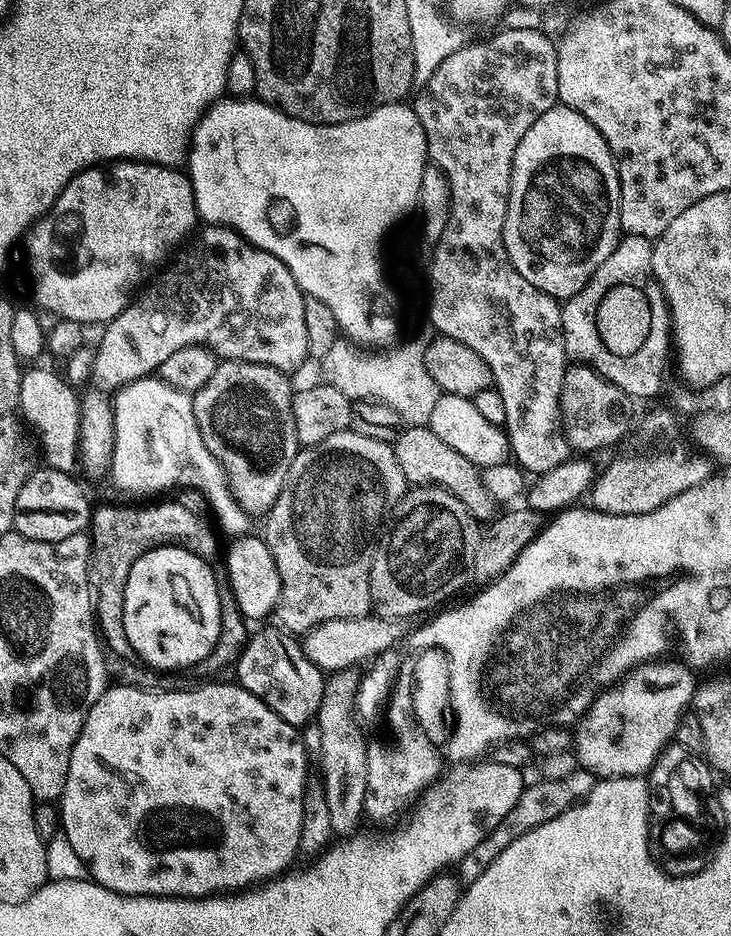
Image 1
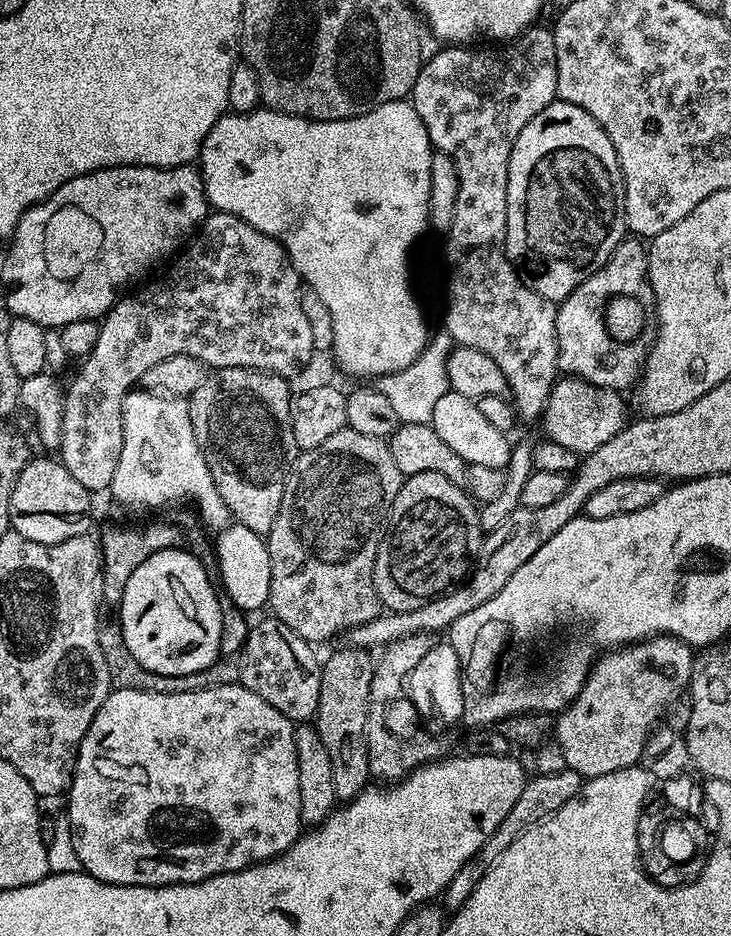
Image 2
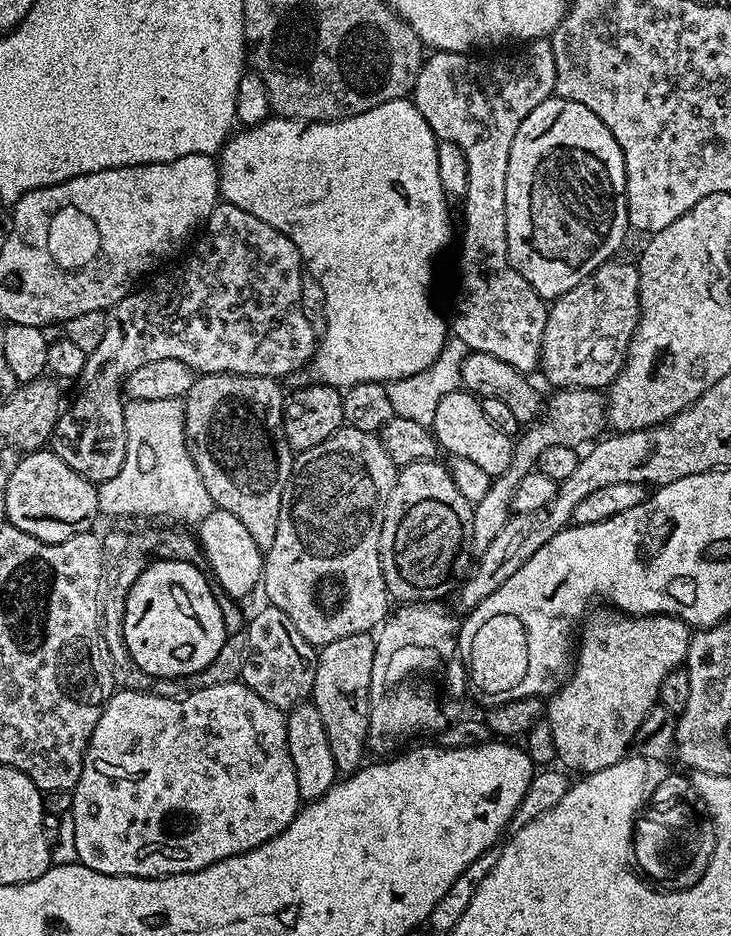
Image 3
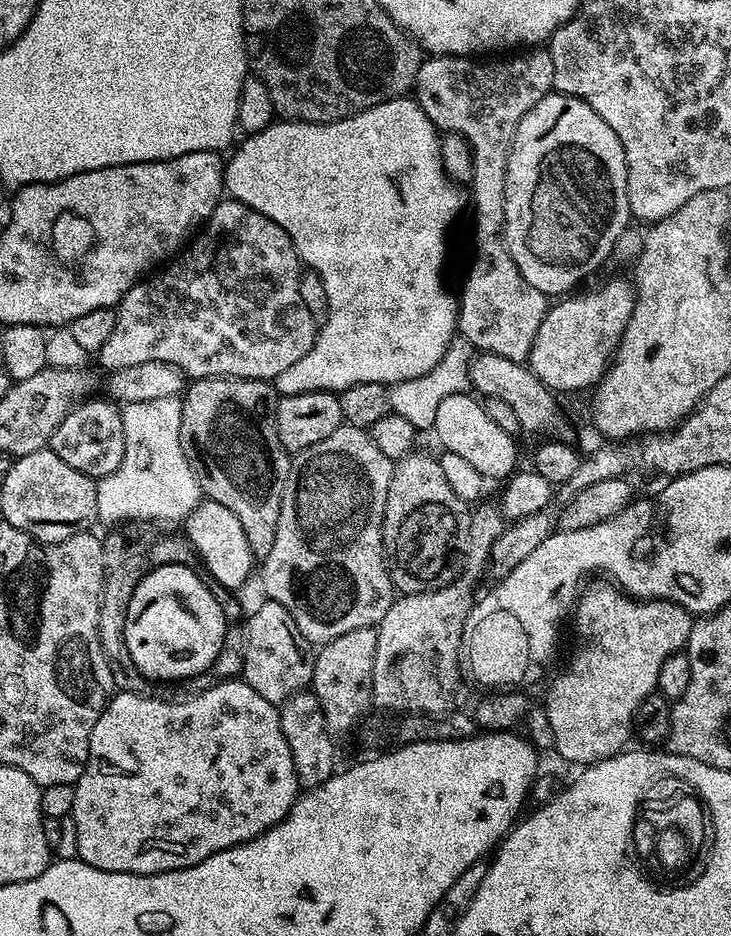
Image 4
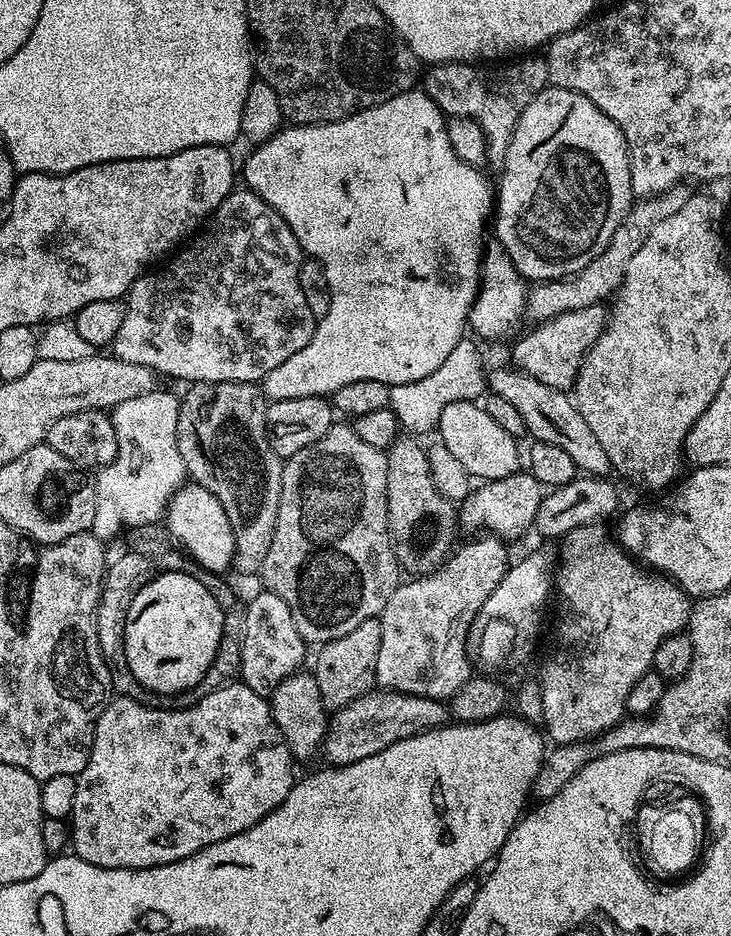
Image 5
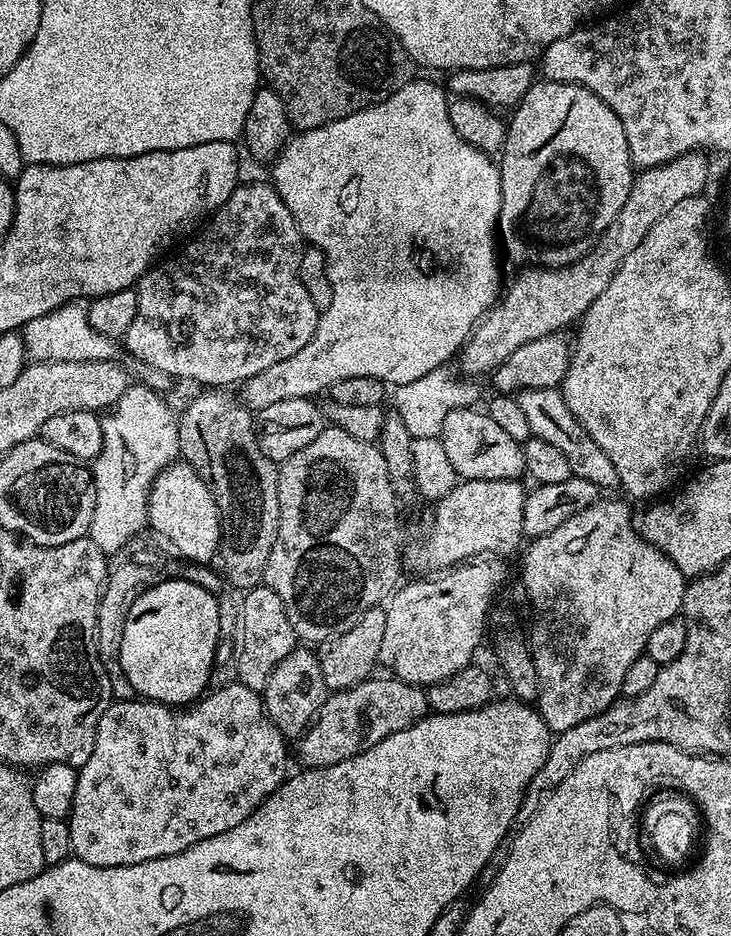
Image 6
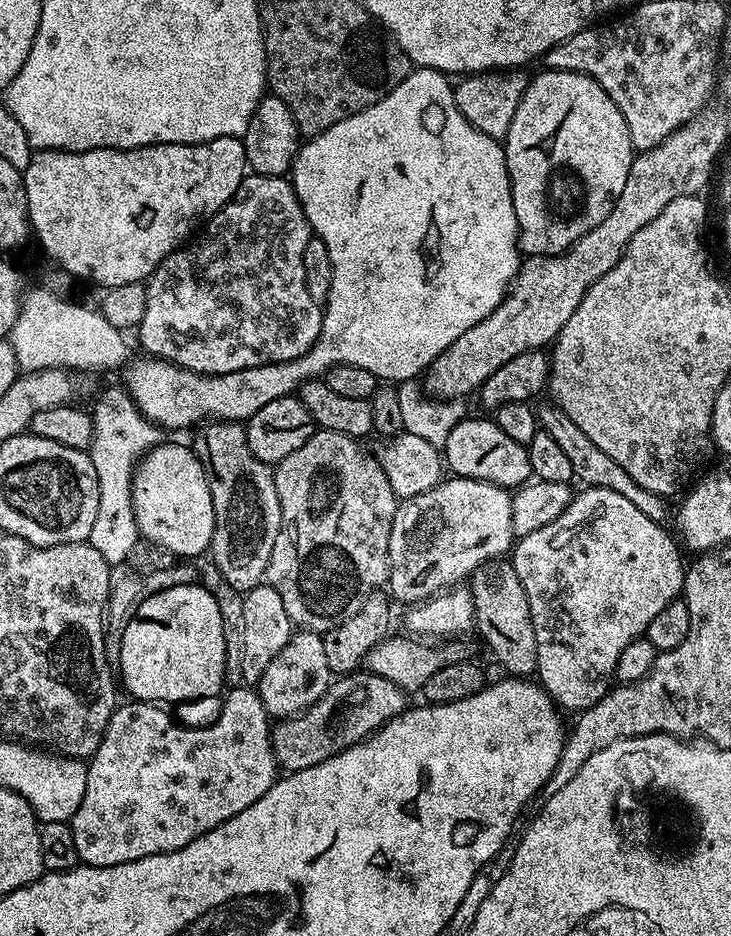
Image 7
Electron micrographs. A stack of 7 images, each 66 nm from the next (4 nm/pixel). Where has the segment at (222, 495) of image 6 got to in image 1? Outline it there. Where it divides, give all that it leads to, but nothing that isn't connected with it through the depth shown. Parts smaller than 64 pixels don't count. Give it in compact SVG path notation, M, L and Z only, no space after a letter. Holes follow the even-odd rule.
M221 359L210 382L192 396L194 418L206 450L222 466L230 490L249 517L263 517L274 506L298 451L294 430L294 387L274 366Z

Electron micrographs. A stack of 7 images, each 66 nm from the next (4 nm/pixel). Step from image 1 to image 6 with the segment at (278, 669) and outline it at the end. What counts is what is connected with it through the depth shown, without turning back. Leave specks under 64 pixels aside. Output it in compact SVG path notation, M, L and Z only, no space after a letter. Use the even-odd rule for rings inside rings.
M266 586L249 588L245 596L245 625L246 646L245 652L239 656L238 681L245 684L250 690L263 693L265 686L270 682L270 674L280 662L296 647L298 637L294 626L290 626L290 618L286 614L286 606L274 590Z

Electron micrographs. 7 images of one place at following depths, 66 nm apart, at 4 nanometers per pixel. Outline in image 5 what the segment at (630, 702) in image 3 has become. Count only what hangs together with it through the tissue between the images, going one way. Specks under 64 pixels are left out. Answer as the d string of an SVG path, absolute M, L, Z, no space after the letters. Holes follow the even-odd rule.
M597 522L576 528L563 537L561 544L564 545L560 548L560 556L558 552L558 567L554 572L554 592L555 595L560 595L560 612L564 616L560 616L556 620L556 649L553 650L552 657L545 662L544 673L541 674L540 685L538 685L540 711L542 713L542 721L544 720L545 724L543 724L543 727L546 729L547 739L556 746L591 742L606 730L610 730L619 720L625 719L626 698L630 694L630 690L634 690L634 682L638 682L638 678L642 678L642 674L650 671L654 652L658 650L658 646L662 646L662 642L666 642L666 638L670 638L674 634L687 629L688 615L692 612L693 601L673 580L669 580L668 577L659 574L645 574L641 565L633 560L620 547L619 543L612 541L611 544L608 541L608 536L604 533L604 527L603 523Z

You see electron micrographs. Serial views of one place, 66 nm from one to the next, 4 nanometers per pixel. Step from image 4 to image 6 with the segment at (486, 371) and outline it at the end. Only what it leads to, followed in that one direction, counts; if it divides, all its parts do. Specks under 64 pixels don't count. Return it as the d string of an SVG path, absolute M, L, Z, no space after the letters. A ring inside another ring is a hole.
M527 388L525 392L519 393L518 399L522 411L526 413L526 418L530 421L532 435L542 438L542 442L550 442L558 446L558 450L566 454L573 476L586 478L586 482L594 482L594 486L598 486L601 490L620 488L620 479L614 470L614 462L610 462L606 450L602 450L602 446L598 446L598 442L594 442L594 438L586 434L582 422L574 418L574 414L570 412L570 406L566 406L566 398L560 388L543 388L542 390Z

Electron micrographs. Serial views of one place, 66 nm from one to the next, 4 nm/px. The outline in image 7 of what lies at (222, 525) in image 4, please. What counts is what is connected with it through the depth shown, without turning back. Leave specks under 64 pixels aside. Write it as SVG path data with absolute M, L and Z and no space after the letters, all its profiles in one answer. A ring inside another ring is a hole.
M161 442L146 453L136 465L132 474L132 509L136 519L136 529L149 544L165 548L176 558L196 558L212 547L214 534L214 502L210 498L208 475L195 451L184 444Z

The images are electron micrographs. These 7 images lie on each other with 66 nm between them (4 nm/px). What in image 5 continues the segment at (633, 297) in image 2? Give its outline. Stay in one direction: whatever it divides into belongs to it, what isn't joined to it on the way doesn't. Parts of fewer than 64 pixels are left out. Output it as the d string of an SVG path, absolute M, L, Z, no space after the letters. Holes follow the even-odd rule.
M598 303L539 321L513 346L511 363L520 371L530 374L530 378L546 382L546 386L571 389L575 385L586 354L592 349L594 342L598 342L605 324L608 323L610 312L604 307L603 303Z

